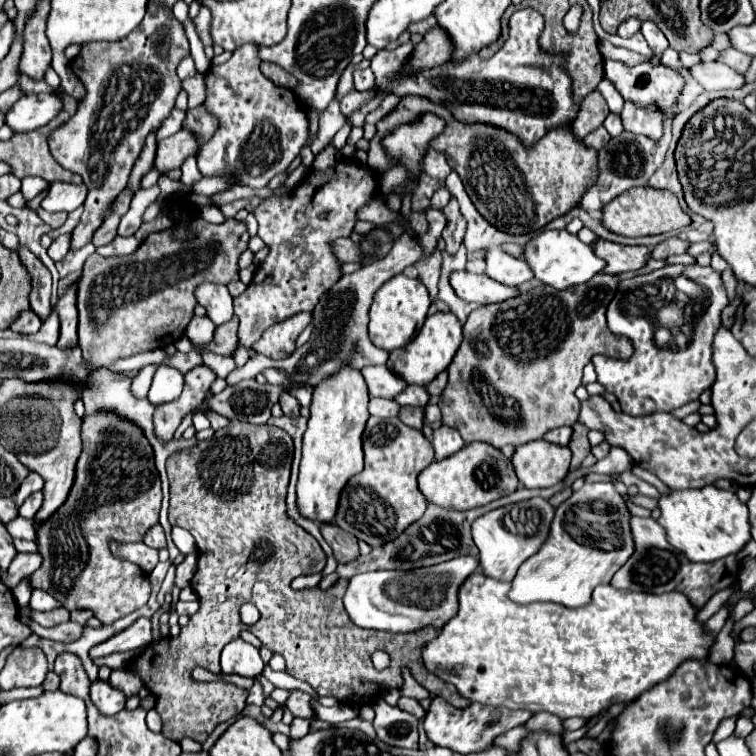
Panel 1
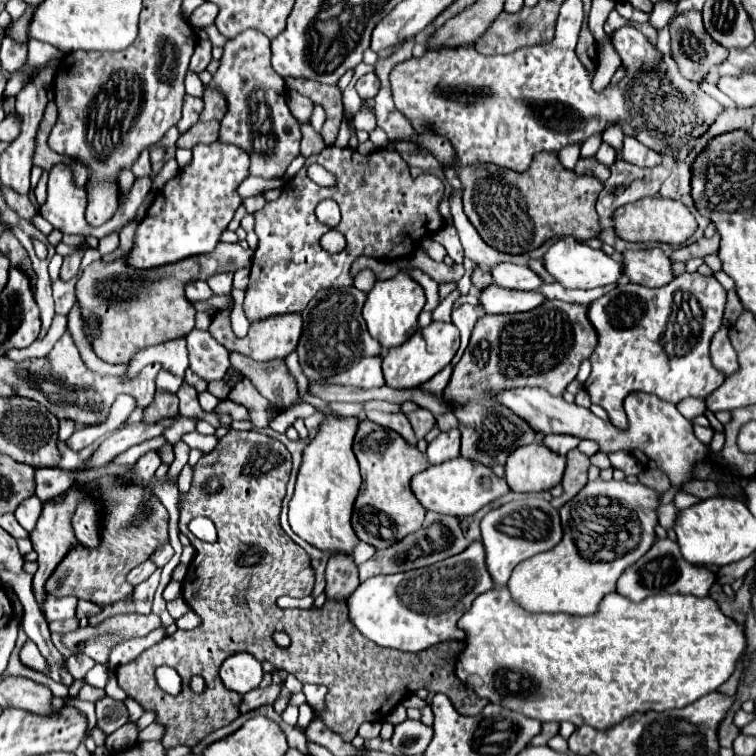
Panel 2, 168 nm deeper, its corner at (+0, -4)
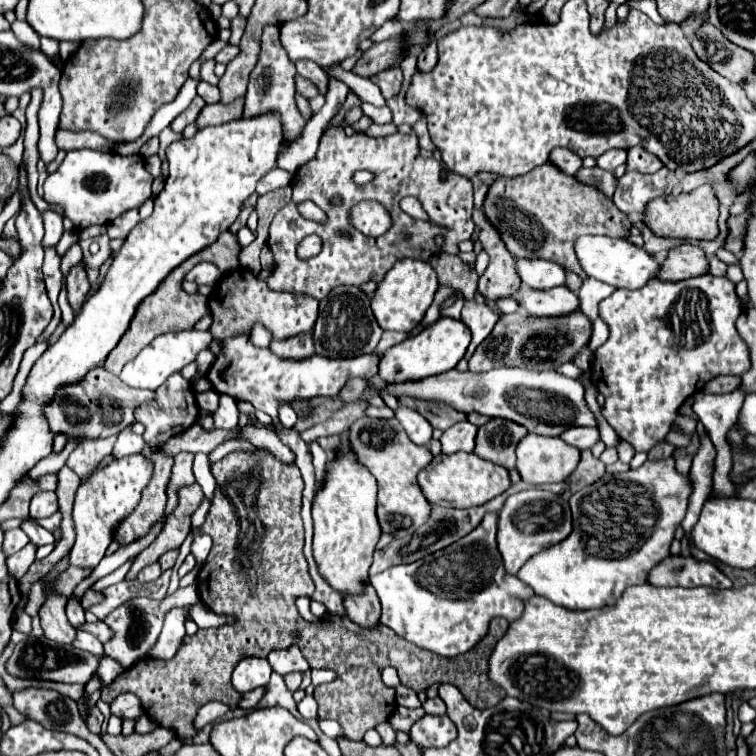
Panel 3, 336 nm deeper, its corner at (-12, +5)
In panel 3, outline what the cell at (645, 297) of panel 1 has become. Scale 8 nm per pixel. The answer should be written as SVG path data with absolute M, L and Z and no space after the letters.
M702 274L682 282L662 282L654 278L638 290L616 290L600 302L598 310L600 318L610 328L610 336L594 354L590 378L606 398L602 416L636 452L648 452L662 442L680 404L700 392L706 382L722 374L742 376L750 368L748 348L736 332L736 320L742 308L738 304L736 286L726 276Z

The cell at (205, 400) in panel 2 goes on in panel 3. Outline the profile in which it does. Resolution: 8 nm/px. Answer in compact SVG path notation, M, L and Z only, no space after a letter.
M212 388L206 390L206 392L202 392L202 394L198 394L198 398L196 398L198 406L204 408L204 410L208 410L208 412L212 412L212 414L218 408L218 400L220 400L220 394L216 394Z

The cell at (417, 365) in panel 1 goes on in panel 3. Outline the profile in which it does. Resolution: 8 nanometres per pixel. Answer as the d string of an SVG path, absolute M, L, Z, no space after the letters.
M440 316L418 336L406 338L404 342L384 352L384 360L380 360L380 378L384 382L404 382L404 380L420 380L424 376L448 372L464 358L468 344L470 344L468 326L462 320Z

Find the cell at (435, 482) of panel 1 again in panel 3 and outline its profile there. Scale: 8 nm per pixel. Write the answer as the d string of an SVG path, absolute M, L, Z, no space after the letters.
M456 452L456 454L434 456L434 460L418 474L418 484L430 504L450 506L450 508L468 508L468 506L486 504L488 500L506 492L510 488L510 476L506 468L492 464L488 460L482 460L476 454Z

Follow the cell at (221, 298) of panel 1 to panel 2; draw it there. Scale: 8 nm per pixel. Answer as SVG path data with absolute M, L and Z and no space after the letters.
M200 279L186 283L184 291L186 291L188 301L204 301L212 297L212 289L206 285L206 281L200 281Z

